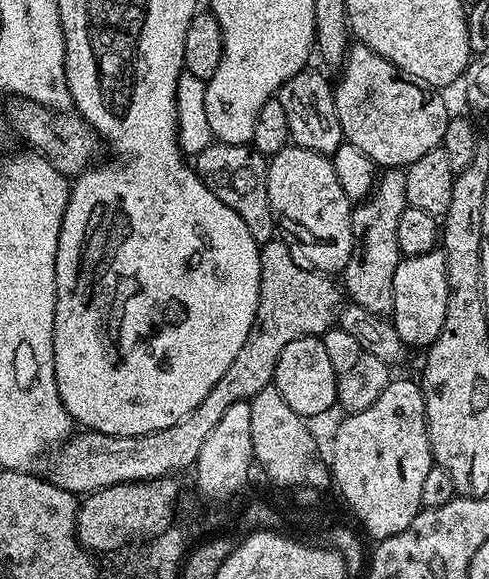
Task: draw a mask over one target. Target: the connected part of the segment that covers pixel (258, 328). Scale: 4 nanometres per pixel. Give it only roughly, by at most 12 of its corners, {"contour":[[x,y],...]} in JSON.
{"contour":[[261,243],[254,323],[212,392],[168,428],[71,433],[48,481],[85,496],[189,471],[284,344],[344,305],[331,275]]}

